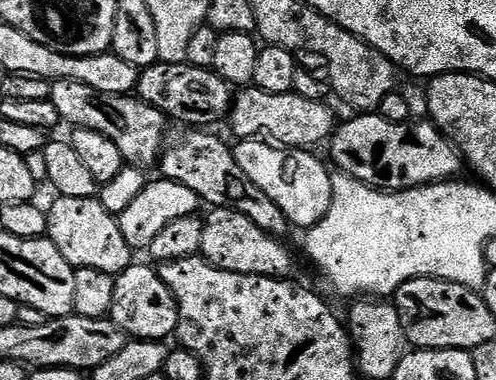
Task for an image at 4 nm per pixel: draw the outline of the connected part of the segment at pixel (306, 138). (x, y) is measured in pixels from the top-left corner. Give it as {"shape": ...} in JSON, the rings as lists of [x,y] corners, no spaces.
{"shape":[[[249,85],[233,98],[230,124],[237,140],[260,139],[289,149],[316,149],[319,143],[327,144],[338,126],[327,102],[307,99],[295,93],[266,93]]]}

